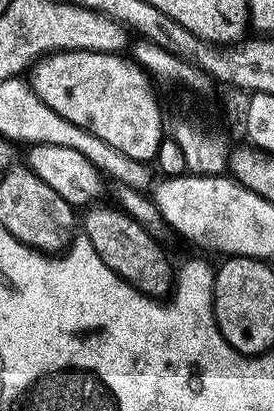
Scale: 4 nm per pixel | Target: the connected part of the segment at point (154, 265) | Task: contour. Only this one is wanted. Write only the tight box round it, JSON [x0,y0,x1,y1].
[81,204,173,299]

